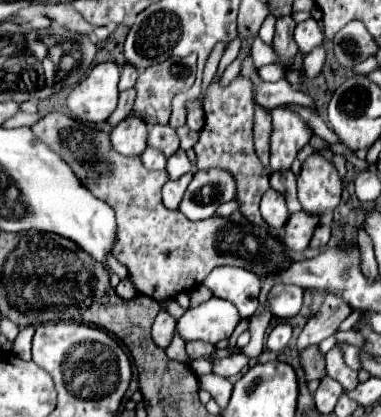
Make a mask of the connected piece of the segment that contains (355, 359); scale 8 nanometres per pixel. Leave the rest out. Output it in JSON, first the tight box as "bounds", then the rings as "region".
{"bounds":[341,344,363,370],"region":[[[341,344],[343,346],[343,350],[345,350],[345,364],[349,366],[349,368],[353,368],[353,370],[361,370],[363,366],[361,366],[361,350],[359,348],[355,348],[355,346],[349,346],[349,344]]]}

